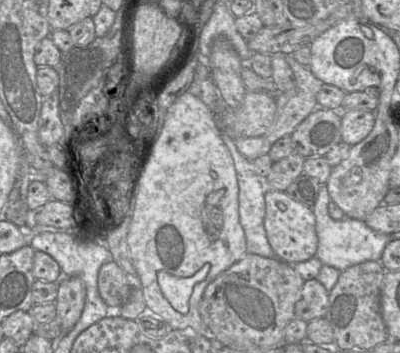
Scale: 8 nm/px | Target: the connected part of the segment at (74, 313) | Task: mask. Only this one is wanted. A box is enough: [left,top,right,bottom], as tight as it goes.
[55,277,86,333]

